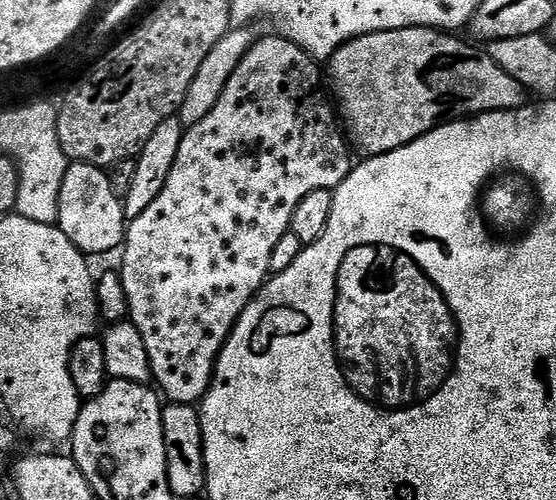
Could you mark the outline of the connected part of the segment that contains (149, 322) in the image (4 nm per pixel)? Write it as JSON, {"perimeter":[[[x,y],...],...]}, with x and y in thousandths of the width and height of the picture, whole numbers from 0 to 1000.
{"perimeter":[[[505,70],[491,72],[478,74],[473,82],[471,76],[459,80],[457,92],[439,110],[439,118],[432,118],[424,142],[417,142],[417,158],[410,158],[396,198],[388,198],[388,214],[381,214],[381,222],[374,222],[374,230],[360,238],[360,246],[340,252],[329,264],[324,302],[317,302],[317,326],[309,326],[309,342],[302,350],[302,366],[295,366],[295,382],[281,390],[281,406],[266,412],[266,422],[259,422],[259,430],[239,436],[227,452],[216,544],[223,582],[230,590],[230,640],[241,650],[246,680],[259,686],[259,702],[270,720],[272,756],[279,764],[284,760],[282,776],[293,788],[299,784],[306,792],[304,800],[317,810],[349,810],[371,792],[378,778],[378,762],[385,754],[385,732],[392,728],[392,710],[406,692],[414,664],[419,662],[435,624],[450,612],[450,604],[487,552],[489,500],[496,486],[504,486],[504,478],[511,478],[511,470],[522,464],[525,430],[540,398],[561,390],[561,382],[606,378],[619,366],[633,336],[631,300],[612,256],[603,212],[583,176],[583,146],[581,140],[579,146],[572,140],[577,138],[574,124],[554,112],[532,86],[516,82]]]}

